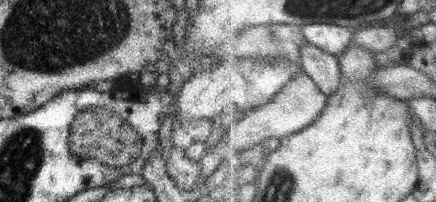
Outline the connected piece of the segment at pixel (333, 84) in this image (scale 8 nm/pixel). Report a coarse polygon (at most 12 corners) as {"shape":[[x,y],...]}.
{"shape":[[311,43],[301,66],[329,96],[343,84],[340,58]]}

